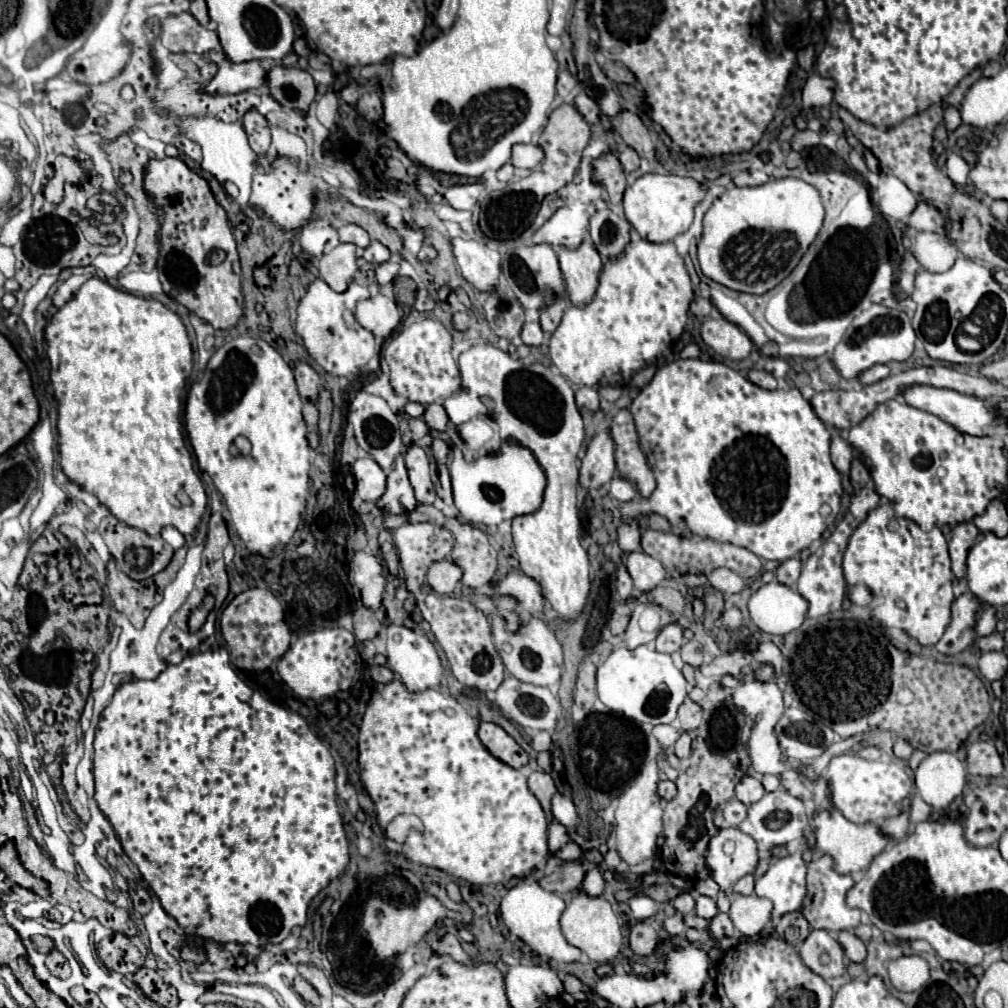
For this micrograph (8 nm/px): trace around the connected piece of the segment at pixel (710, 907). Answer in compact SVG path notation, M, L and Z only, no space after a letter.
M696 895L696 915L710 921L718 915L718 909L716 909L716 901L710 899L710 897L702 897L702 895Z

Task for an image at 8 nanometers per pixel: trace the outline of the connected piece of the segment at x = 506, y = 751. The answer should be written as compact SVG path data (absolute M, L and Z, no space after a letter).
M480 723L478 737L484 747L502 763L510 767L522 767L528 763L528 755L524 753L524 749L496 723Z

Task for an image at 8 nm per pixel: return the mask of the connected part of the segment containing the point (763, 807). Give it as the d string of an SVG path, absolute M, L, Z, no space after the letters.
M780 789L780 791L774 791L774 793L766 793L760 801L750 805L748 817L738 825L738 829L744 831L746 835L750 835L756 841L760 853L768 853L774 847L784 847L790 841L800 839L806 825L808 825L808 815L804 811L802 801L792 797L786 789Z

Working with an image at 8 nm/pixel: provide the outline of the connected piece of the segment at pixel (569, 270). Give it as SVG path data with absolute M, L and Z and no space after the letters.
M582 241L576 249L562 247L558 261L568 299L572 303L584 303L584 299L592 299L592 291L596 291L596 275L600 273L602 263L592 241Z

